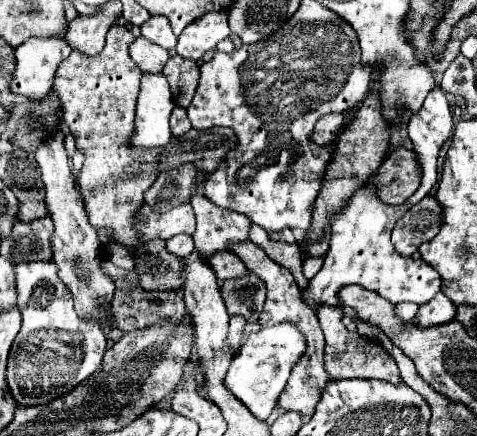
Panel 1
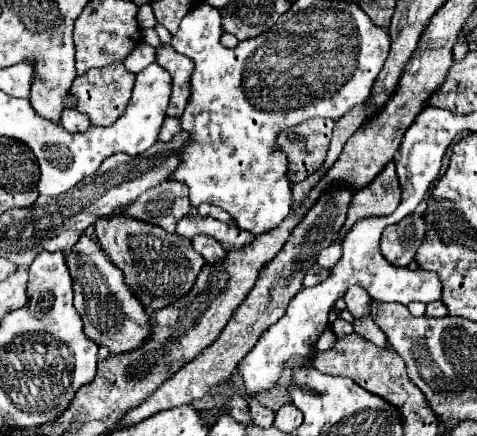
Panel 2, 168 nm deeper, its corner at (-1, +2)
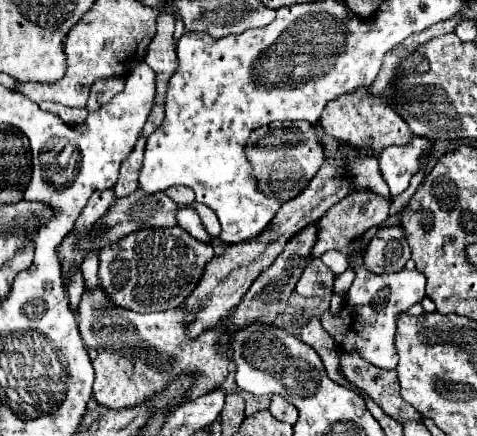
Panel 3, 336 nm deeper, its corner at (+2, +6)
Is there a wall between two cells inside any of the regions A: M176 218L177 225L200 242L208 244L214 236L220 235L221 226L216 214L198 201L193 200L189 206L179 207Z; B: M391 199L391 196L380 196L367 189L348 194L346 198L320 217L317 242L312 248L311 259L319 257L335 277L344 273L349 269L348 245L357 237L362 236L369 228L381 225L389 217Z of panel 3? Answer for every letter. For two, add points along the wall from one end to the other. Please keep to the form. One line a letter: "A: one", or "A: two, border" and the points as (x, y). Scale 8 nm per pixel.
A: two, border (188, 206), (195, 211), (205, 231), (212, 237)
B: two, border (346, 252), (340, 249), (328, 249), (319, 257)

